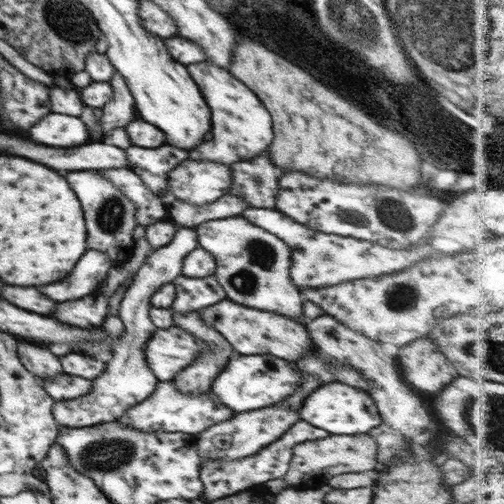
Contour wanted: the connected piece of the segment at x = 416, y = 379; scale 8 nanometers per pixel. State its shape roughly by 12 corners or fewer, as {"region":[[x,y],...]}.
{"region":[[420,337],[400,348],[410,386],[438,392],[459,376],[437,344]]}

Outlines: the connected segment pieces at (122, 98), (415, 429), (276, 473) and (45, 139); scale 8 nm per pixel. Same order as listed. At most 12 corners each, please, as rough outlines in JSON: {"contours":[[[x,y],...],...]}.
{"contours":[[[112,88],[102,108],[104,134],[134,120],[134,102],[126,88]],[[326,314],[305,327],[298,362],[328,384],[332,364],[358,369],[388,426],[416,438],[432,426],[418,392],[382,346]],[[296,422],[282,438],[238,461],[204,463],[206,500],[276,480],[292,448],[330,436]],[[48,114],[28,130],[44,146],[80,146],[80,118]]]}

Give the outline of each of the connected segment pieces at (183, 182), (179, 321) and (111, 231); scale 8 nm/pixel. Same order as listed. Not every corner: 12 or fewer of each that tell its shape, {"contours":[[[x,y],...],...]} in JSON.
{"contours":[[[181,162],[168,176],[173,196],[202,206],[230,192],[219,162]],[[199,310],[174,312],[173,324],[207,348],[173,378],[184,395],[202,395],[235,352]],[[70,172],[88,248],[131,258],[136,206],[100,174]]]}

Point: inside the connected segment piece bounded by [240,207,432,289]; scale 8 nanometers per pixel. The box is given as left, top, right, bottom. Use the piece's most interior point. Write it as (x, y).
(318, 259)

